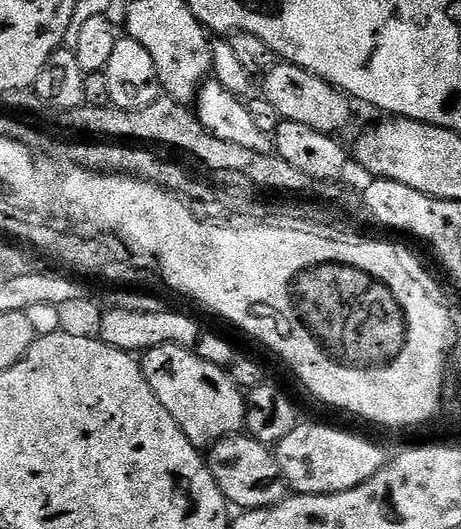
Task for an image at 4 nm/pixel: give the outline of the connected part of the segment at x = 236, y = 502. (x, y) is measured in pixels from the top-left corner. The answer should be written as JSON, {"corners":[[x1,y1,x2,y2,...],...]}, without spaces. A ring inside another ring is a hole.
{"corners":[[245,432,227,436,208,447,207,465,225,501,241,512,271,508,283,501,291,490,281,475,276,453,266,443]]}

